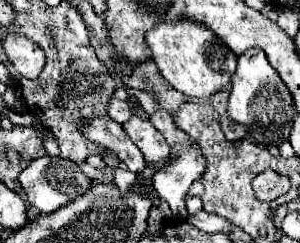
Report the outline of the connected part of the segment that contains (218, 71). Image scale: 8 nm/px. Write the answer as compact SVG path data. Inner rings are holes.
M185 20L173 26L157 24L145 34L145 40L153 52L153 62L157 64L159 74L185 96L207 98L229 88L237 66L237 56L207 28Z

